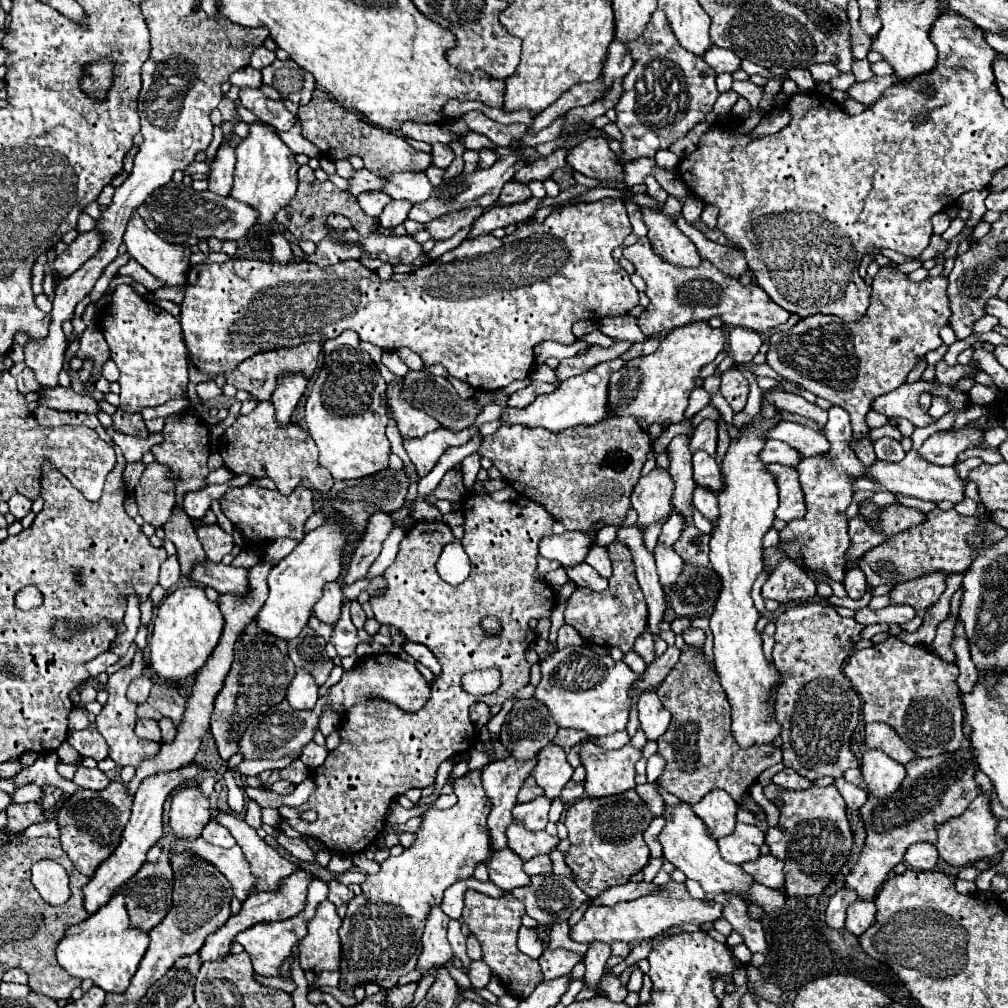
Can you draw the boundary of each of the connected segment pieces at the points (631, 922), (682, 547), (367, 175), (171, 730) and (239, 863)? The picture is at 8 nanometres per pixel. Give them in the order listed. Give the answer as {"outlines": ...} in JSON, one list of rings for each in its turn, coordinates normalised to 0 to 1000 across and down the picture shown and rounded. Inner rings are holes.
{"outlines":[[[[664,873],[656,879],[656,887],[642,887],[626,895],[614,895],[610,899],[584,899],[578,913],[566,921],[566,931],[578,937],[586,937],[590,933],[596,933],[600,937],[606,937],[610,933],[628,935],[632,931],[648,931],[674,915],[686,915],[691,919],[699,915],[709,915],[715,911],[715,903],[715,897],[701,897],[697,893],[686,891],[680,881],[680,875],[674,877]]],[[[682,522],[676,534],[668,540],[668,544],[680,558],[701,562],[703,560],[703,534],[705,530],[697,530],[689,522]]],[[[364,167],[354,169],[344,181],[346,181],[346,192],[350,192],[350,194],[356,194],[358,190],[364,190],[364,188],[378,188],[378,185],[380,185],[378,177],[372,175],[370,171],[366,171]]],[[[160,712],[158,714],[158,722],[160,722],[160,728],[162,728],[162,736],[170,736],[172,732],[174,732],[174,718],[172,718],[172,714],[168,714],[168,712]]],[[[201,831],[174,833],[170,837],[170,847],[182,847],[182,845],[191,847],[193,851],[199,851],[199,853],[215,859],[215,863],[219,863],[219,867],[223,867],[223,871],[227,873],[237,895],[243,895],[253,871],[247,863],[247,855],[243,855],[241,843],[237,839],[223,843],[223,841],[203,835]]]]}

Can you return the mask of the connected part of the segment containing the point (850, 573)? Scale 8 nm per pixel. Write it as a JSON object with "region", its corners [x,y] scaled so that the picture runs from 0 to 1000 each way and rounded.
{"region":[[[842,562],[842,563],[838,565],[836,581],[838,581],[838,585],[840,585],[842,593],[846,593],[846,595],[852,595],[852,593],[858,589],[858,585],[860,585],[858,569],[856,569],[856,567],[854,567],[850,562]]]}

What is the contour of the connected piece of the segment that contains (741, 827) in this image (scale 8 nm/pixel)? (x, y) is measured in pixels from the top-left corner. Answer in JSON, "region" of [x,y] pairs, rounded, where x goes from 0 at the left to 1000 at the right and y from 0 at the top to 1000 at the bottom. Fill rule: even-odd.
{"region":[[[731,815],[729,825],[719,831],[713,831],[711,837],[713,837],[715,849],[721,855],[737,857],[737,855],[749,853],[753,849],[753,841],[755,841],[757,833],[759,833],[759,827],[751,819]]]}

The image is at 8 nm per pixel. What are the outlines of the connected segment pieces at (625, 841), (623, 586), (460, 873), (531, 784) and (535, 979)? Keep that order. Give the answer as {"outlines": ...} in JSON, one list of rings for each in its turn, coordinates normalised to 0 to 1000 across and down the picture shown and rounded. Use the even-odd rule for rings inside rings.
{"outlines":[[[[630,784],[600,792],[578,792],[563,802],[561,819],[564,823],[566,841],[561,847],[561,857],[566,861],[570,877],[584,891],[594,889],[600,881],[622,877],[626,867],[640,861],[644,841],[638,833],[638,825],[646,813],[642,798]]],[[[616,538],[604,540],[604,554],[608,558],[608,571],[604,573],[604,583],[600,587],[588,587],[585,584],[572,582],[563,595],[561,603],[561,619],[568,621],[582,637],[602,643],[616,643],[620,649],[628,645],[628,637],[636,631],[642,621],[642,597],[630,573],[628,552],[622,542]]],[[[467,764],[457,772],[449,774],[449,786],[455,796],[445,804],[426,802],[418,810],[418,819],[412,825],[412,835],[400,843],[398,849],[386,849],[374,867],[364,869],[358,877],[360,887],[352,889],[346,895],[346,903],[336,921],[340,952],[338,952],[338,968],[346,978],[374,974],[382,982],[394,978],[394,970],[412,962],[414,950],[418,946],[418,927],[422,921],[422,911],[426,909],[428,899],[436,899],[439,893],[439,885],[461,871],[467,871],[471,859],[481,855],[487,849],[487,831],[483,825],[483,810],[487,806],[487,796],[479,788],[477,780],[477,764]]],[[[525,770],[525,772],[521,774],[521,778],[519,778],[517,786],[515,786],[515,796],[531,794],[531,792],[533,792],[533,790],[537,790],[537,788],[539,788],[539,784],[533,780],[531,772],[529,772],[529,770]]],[[[473,883],[461,885],[459,915],[463,917],[467,927],[471,927],[473,933],[477,935],[481,956],[503,980],[503,984],[515,992],[529,986],[533,976],[539,974],[539,964],[535,960],[535,954],[513,942],[513,923],[517,921],[519,909],[521,909],[521,897],[509,891],[507,885],[501,885],[497,891],[487,891]]]]}

